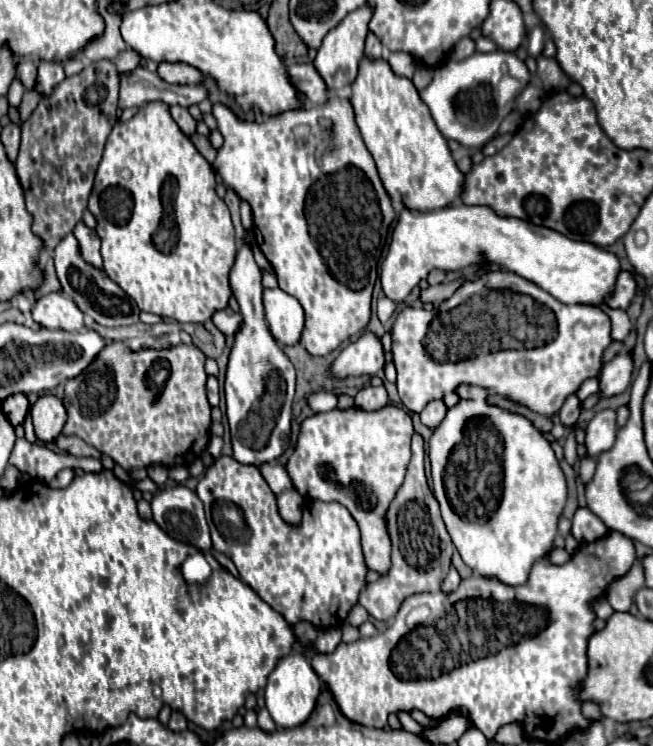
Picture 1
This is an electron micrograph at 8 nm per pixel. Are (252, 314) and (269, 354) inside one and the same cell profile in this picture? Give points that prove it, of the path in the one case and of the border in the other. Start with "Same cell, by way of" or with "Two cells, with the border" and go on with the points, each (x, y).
Same cell, by way of (260, 333)

